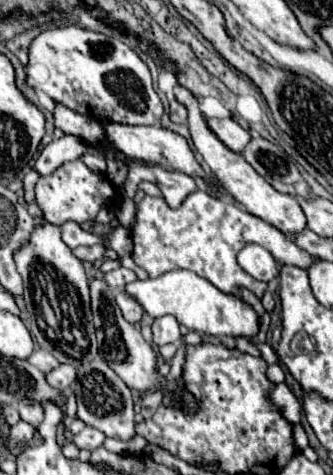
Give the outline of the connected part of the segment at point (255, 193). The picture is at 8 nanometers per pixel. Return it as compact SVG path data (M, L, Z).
M175 86L175 98L177 98L177 102L183 104L183 106L187 108L187 112L189 112L187 126L189 126L189 132L191 132L191 138L193 138L193 144L195 144L197 152L205 158L205 164L209 166L211 172L215 172L215 176L217 176L217 180L223 184L223 188L225 188L237 202L241 202L241 206L243 206L249 214L253 214L253 216L265 220L267 224L279 228L283 234L299 234L299 232L303 232L303 230L305 230L305 216L303 216L303 210L301 210L299 202L297 202L293 196L289 196L289 194L277 192L271 184L267 184L267 182L243 160L241 154L231 152L227 146L223 146L223 144L215 138L215 134L213 134L213 132L209 130L209 126L205 124L205 118L201 116L199 102L195 100L195 96L193 96L189 90L185 90L183 86Z

